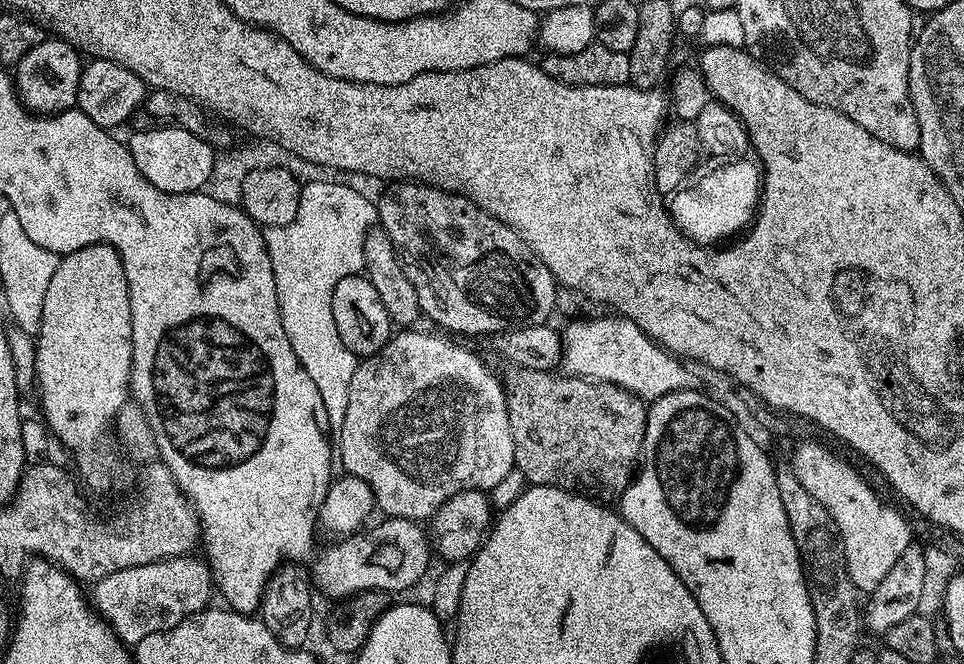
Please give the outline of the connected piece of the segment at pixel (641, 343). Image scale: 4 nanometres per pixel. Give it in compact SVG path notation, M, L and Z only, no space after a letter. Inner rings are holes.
M609 314L596 316L593 320L580 319L569 319L566 323L568 325L562 328L562 368L567 375L616 384L627 392L635 393L645 402L683 388L701 387L695 367L689 366L681 357L673 356L668 349L660 347L632 320L619 321Z

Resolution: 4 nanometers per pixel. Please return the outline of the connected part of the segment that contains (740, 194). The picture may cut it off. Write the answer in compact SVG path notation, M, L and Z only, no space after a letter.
M734 164L716 170L698 186L690 185L673 193L668 200L669 212L676 228L688 240L714 246L735 237L738 234L736 232L742 232L755 219L756 190L763 190L758 187L756 168L750 164Z

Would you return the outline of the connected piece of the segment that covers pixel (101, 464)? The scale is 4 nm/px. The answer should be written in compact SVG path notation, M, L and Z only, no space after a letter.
M91 244L90 246L86 246L82 250L74 250L73 252L67 253L61 259L60 265L58 266L58 270L54 270L54 278L50 278L50 287L46 289L46 302L42 302L42 322L40 323L40 331L35 333L34 339L36 341L36 378L35 383L40 384L40 408L44 411L44 416L42 415L43 423L46 425L47 431L51 433L53 437L56 436L61 440L62 443L65 444L66 447L69 448L70 451L76 455L76 468L75 471L79 473L81 472L84 475L84 482L90 488L96 488L98 490L102 490L104 488L108 488L112 484L112 467L115 466L116 460L112 456L108 456L108 452L103 448L100 443L103 442L104 439L107 438L108 432L110 436L110 429L113 427L114 421L116 419L116 415L123 411L126 405L130 400L130 389L128 386L128 379L130 378L130 374L132 373L132 319L130 318L130 294L128 293L128 287L126 286L126 274L122 270L122 262L124 261L123 255L117 249L113 248L111 244Z

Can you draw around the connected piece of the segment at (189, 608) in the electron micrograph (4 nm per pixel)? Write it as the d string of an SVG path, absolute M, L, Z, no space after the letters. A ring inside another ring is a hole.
M189 554L186 556L171 556L169 560L159 560L158 562L150 562L149 564L135 564L130 566L126 570L114 570L114 574L106 574L106 578L96 581L90 588L90 603L93 608L99 612L101 618L112 627L112 631L115 632L116 637L123 640L125 645L135 646L138 642L142 642L142 638L146 638L146 634L158 634L158 630L170 630L174 626L178 626L178 622L182 622L187 616L193 616L195 612L200 612L204 608L209 607L210 601L208 600L214 596L214 581L212 578L211 567L203 559L197 558L195 555Z

